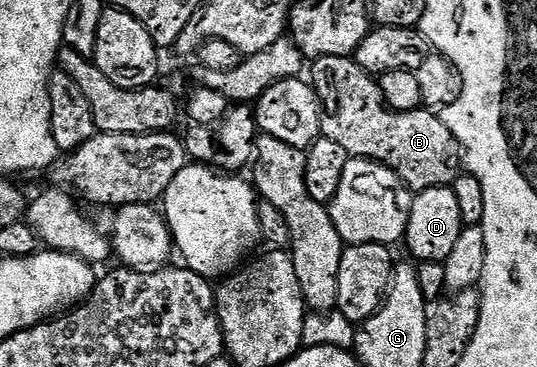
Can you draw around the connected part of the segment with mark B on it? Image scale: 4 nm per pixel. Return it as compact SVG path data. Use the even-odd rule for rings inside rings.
M318 57L312 62L311 73L312 69L313 77L311 76L311 84L313 88L317 90L317 98L321 100L321 132L324 137L333 140L334 143L339 143L339 147L343 147L343 151L347 151L350 158L360 159L370 163L376 163L376 161L378 161L379 164L386 165L386 167L389 168L386 170L388 170L392 176L398 177L414 194L422 193L423 190L430 189L431 187L452 186L453 180L459 176L463 169L463 150L436 112L430 111L425 107L412 109L411 111L403 111L402 113L390 109L381 94L378 78L374 76L374 74L367 72L363 67L359 67L359 63L353 57Z

